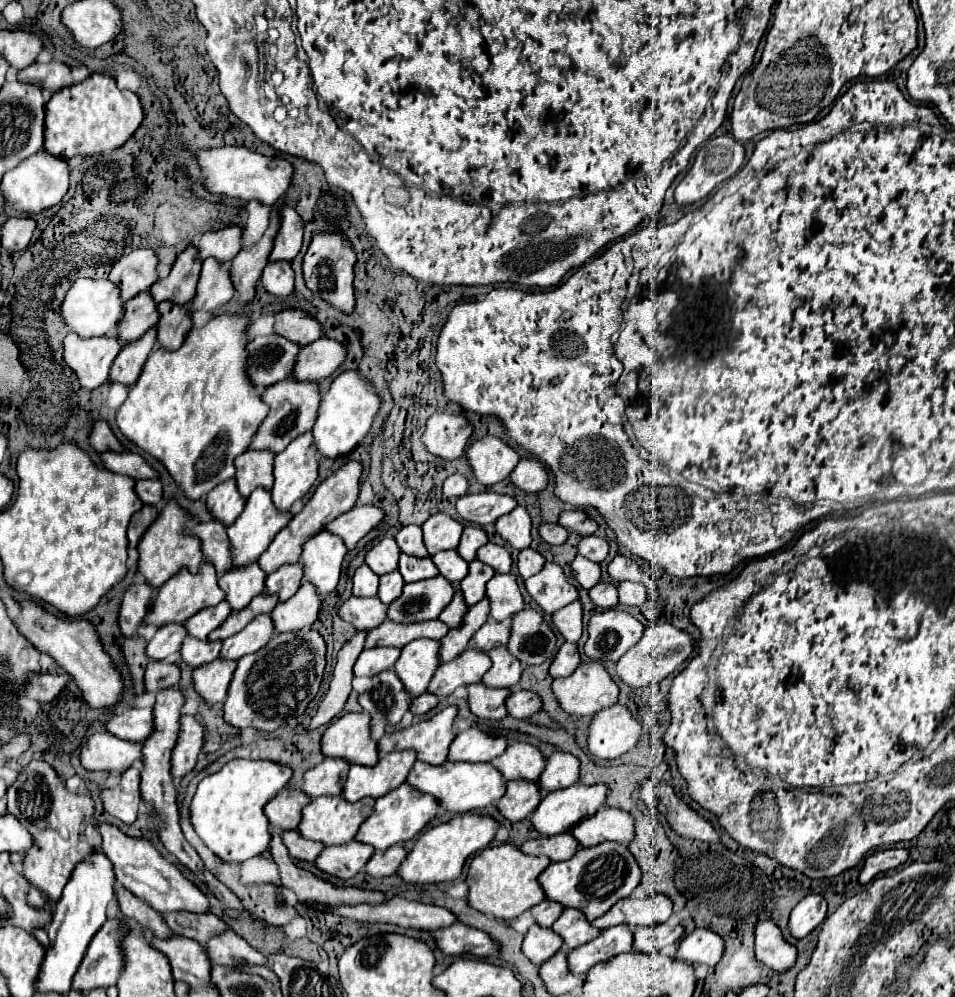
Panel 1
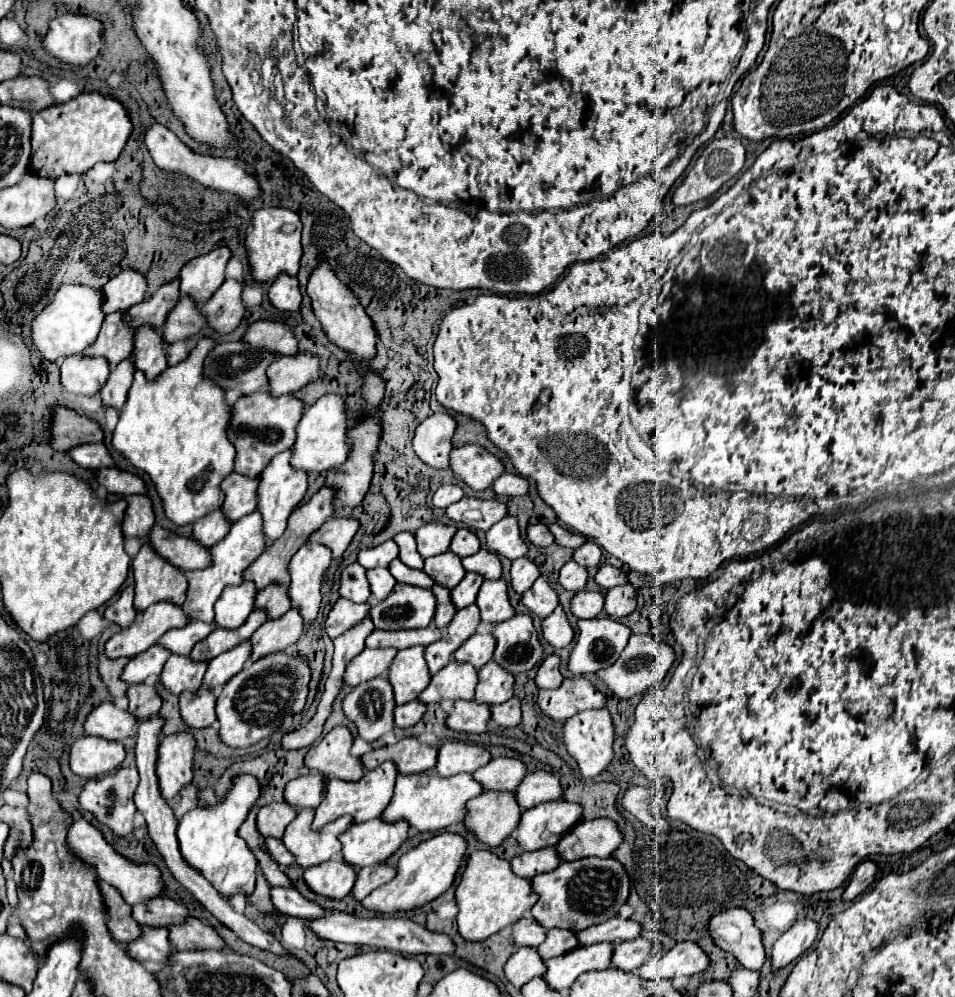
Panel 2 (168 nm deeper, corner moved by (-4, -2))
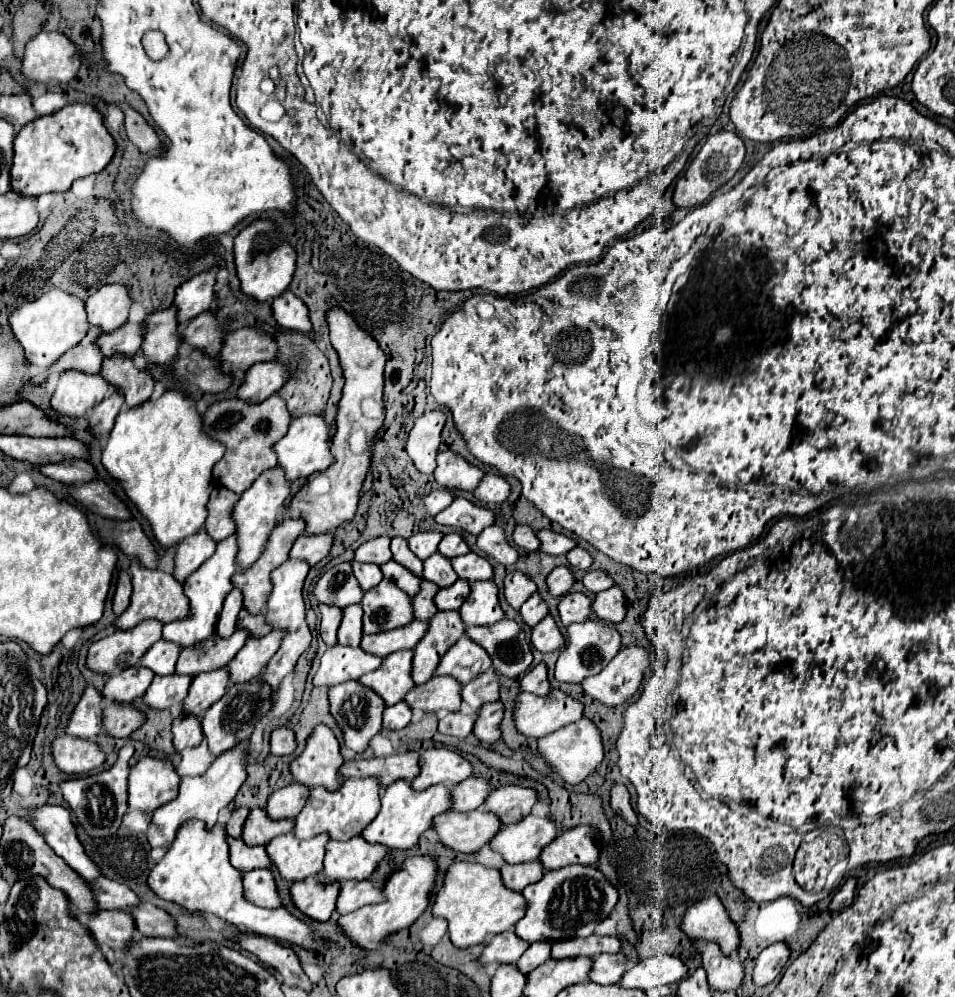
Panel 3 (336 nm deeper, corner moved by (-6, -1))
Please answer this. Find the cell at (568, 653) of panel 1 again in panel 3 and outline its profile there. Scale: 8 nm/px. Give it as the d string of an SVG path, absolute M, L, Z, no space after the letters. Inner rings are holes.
M540 663L530 673L526 673L526 677L522 679L522 691L530 691L536 695L548 695L550 693L546 663Z

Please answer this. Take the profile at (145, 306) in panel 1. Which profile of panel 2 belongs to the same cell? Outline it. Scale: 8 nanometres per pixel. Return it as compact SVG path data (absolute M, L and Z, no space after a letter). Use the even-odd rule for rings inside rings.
M114 312L106 316L98 340L94 340L90 348L82 350L82 356L90 356L90 358L104 356L110 362L110 366L116 366L118 362L132 356L134 330L122 322L122 314L124 312Z

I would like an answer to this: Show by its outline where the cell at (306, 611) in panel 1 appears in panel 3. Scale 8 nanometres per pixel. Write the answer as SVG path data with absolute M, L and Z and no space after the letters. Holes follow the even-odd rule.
M278 629L278 631L270 631L264 637L250 637L246 645L238 651L238 655L232 659L232 663L228 663L230 681L246 683L256 675L260 675L260 669L280 649L280 643L286 635L288 631Z

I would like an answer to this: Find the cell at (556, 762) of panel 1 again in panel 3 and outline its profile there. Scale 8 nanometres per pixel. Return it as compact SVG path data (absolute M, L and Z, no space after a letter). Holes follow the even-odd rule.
M506 785L494 789L484 801L482 809L496 813L504 825L512 825L518 823L524 815L528 815L536 801L538 801L536 789L524 785Z

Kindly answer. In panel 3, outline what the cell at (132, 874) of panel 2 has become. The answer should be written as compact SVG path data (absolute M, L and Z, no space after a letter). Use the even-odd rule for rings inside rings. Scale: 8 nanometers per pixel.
M44 805L40 809L32 811L34 825L44 835L46 843L54 847L54 851L86 881L96 881L102 873L102 869L90 859L84 845L80 843L76 835L76 825L72 823L70 811L60 805Z

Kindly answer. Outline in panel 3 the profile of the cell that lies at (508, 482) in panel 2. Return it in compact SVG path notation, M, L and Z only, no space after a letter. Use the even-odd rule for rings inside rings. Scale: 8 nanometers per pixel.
M486 473L480 487L474 489L474 497L482 503L502 503L510 495L510 483L502 475Z

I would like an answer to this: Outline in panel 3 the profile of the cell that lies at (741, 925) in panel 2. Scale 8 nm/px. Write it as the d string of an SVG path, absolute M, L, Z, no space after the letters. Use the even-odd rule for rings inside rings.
M716 895L694 903L682 919L682 929L692 935L692 939L718 943L726 957L738 953L742 943L736 923L730 919L724 903Z

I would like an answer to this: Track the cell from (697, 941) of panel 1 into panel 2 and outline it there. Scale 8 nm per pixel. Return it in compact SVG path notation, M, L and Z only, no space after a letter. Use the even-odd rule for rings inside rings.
M676 942L666 954L650 956L638 970L644 980L682 978L702 972L708 966L708 956L696 942Z

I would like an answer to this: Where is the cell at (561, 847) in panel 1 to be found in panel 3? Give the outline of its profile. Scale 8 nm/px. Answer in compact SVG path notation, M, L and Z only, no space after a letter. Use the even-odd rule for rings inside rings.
M536 859L532 863L520 863L520 865L504 865L500 869L502 873L502 881L506 887L510 887L512 891L522 891L526 885L536 883L544 873L544 865Z

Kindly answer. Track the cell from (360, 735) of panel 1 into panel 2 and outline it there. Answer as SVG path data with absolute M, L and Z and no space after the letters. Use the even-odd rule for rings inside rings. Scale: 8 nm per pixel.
M344 726L332 728L318 746L312 746L304 758L310 770L318 770L326 778L340 778L346 782L356 782L362 778L364 770L360 758L350 754L352 734Z

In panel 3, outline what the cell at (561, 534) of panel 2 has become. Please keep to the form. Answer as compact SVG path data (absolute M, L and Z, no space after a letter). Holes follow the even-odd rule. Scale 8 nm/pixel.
M542 529L536 533L538 539L542 541L542 547L540 551L548 553L548 555L566 555L570 549L576 547L576 541L562 535L562 533L556 533L556 531L550 531L550 529Z

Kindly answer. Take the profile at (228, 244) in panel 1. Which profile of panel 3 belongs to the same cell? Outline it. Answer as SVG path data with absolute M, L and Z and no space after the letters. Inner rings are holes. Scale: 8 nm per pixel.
M218 267L204 271L188 281L184 281L176 289L174 305L178 307L178 323L188 323L192 317L210 309L214 301L214 285L216 285Z

